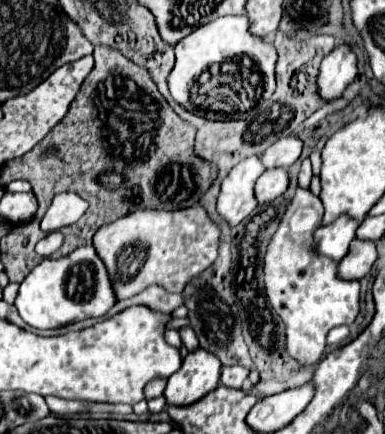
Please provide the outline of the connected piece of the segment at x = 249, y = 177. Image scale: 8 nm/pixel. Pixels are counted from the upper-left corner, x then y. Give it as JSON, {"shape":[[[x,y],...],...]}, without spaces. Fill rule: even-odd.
{"shape":[[[248,157],[240,161],[222,181],[222,191],[218,197],[216,211],[230,227],[236,227],[242,219],[250,217],[252,211],[256,209],[258,203],[252,189],[260,173],[264,173],[260,159]]]}

